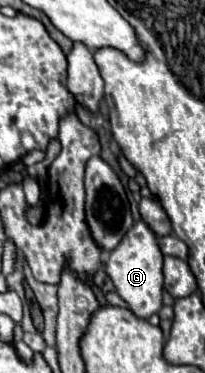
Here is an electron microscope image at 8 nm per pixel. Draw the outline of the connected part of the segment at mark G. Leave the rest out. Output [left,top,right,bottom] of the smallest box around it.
[104,220,164,318]

